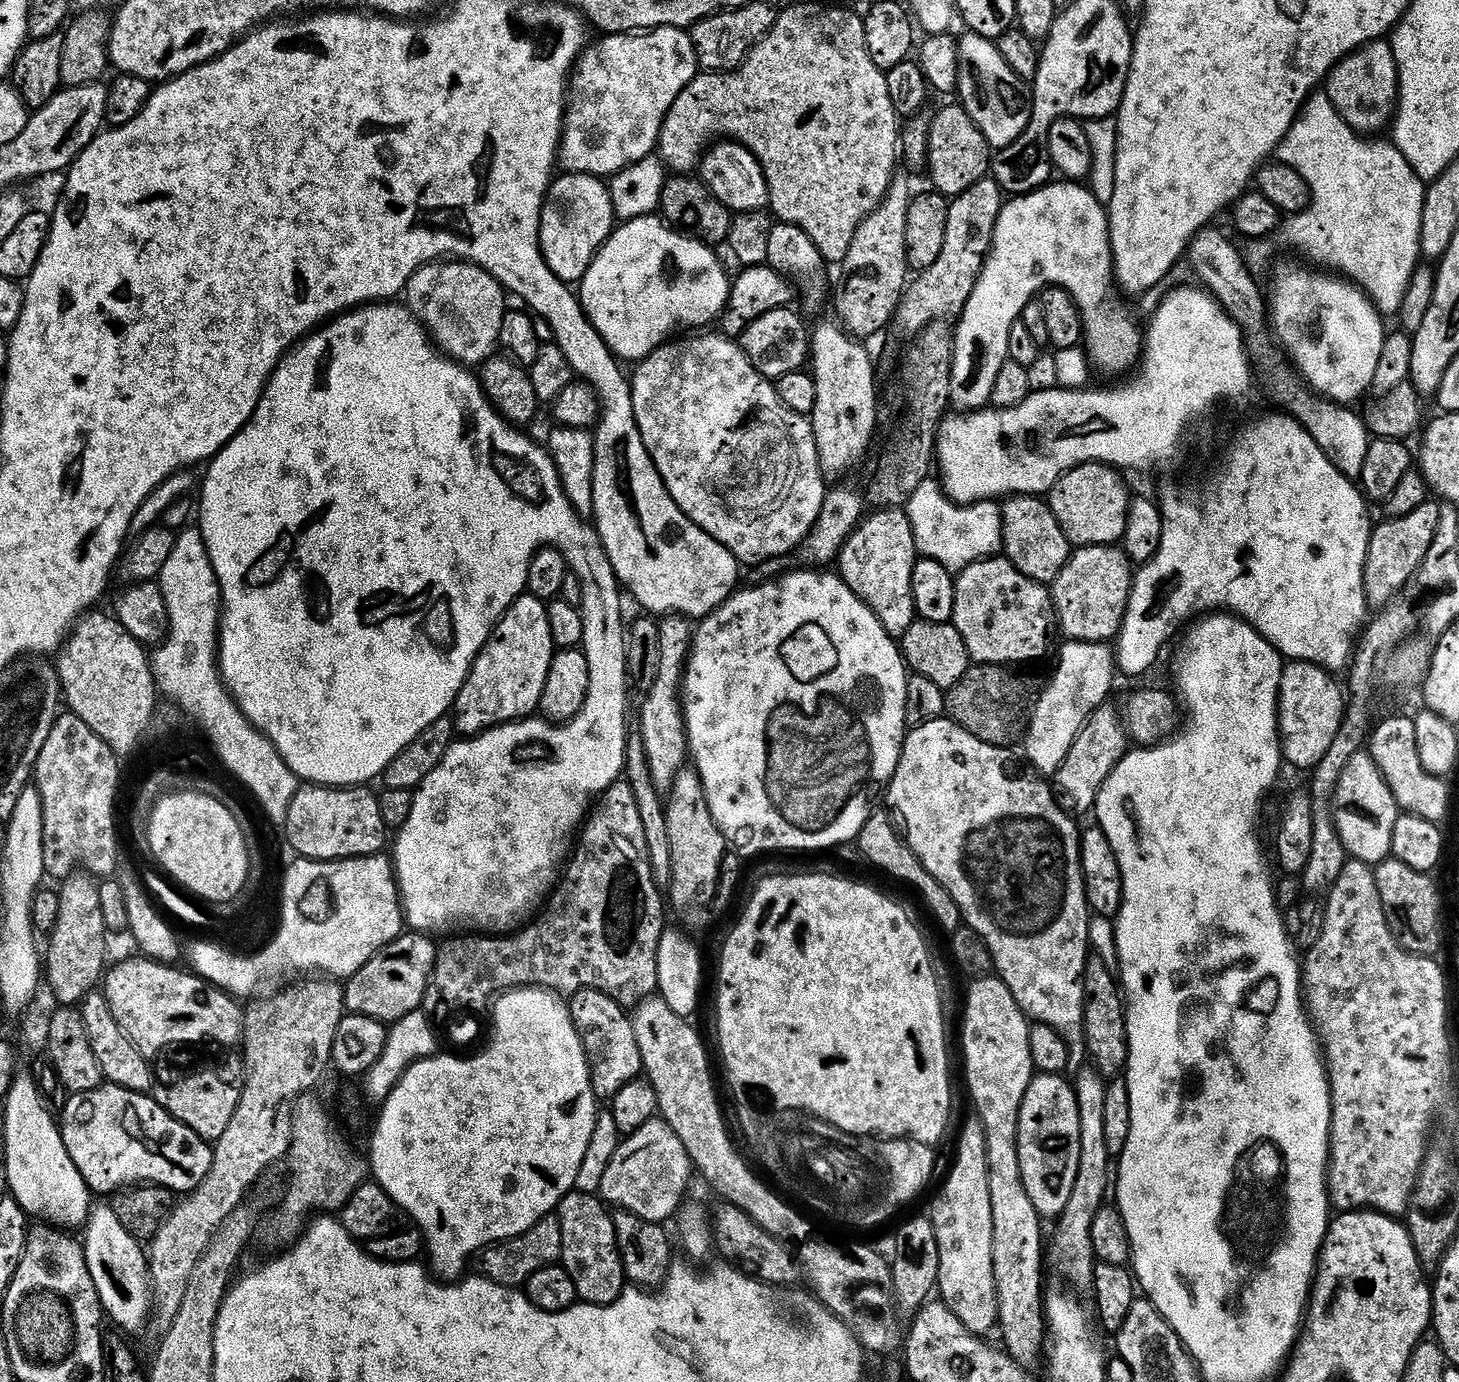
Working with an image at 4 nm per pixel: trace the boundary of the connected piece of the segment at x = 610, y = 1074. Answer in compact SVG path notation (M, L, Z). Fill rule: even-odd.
M593 988L575 993L570 1007L572 1020L588 1054L588 1065L592 1067L592 1085L597 1097L604 1102L611 1101L626 1082L637 1079L644 1072L644 1059L638 1050L638 1038L629 1013L617 1000Z

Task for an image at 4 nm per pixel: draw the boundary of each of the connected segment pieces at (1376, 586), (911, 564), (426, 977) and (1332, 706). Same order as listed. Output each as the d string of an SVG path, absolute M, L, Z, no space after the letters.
M1429 502L1418 506L1405 516L1385 519L1385 524L1377 523L1372 529L1370 550L1366 558L1364 589L1369 609L1383 610L1401 595L1404 587L1413 583L1416 571L1422 566L1430 550L1430 542L1441 535L1440 504Z
M881 507L873 512L876 513L873 516L871 513L845 542L840 551L838 575L859 600L870 606L891 636L903 638L918 618L914 600L914 570L918 559L914 530L907 511Z
M401 934L383 948L381 952L370 958L362 970L358 970L353 976L348 977L343 985L344 1007L351 1015L365 1016L385 1022L395 1022L406 1014L417 1011L420 1003L425 1003L428 989L432 982L432 971L436 969L437 941L428 934Z
M1293 660L1284 665L1284 677L1280 683L1278 697L1278 736L1282 741L1283 759L1287 763L1289 760L1296 768L1315 770L1326 758L1330 746L1334 746L1334 738L1338 738L1338 730L1344 725L1346 692L1341 685L1340 688L1336 685L1336 680L1337 677L1333 673L1319 668L1317 664Z

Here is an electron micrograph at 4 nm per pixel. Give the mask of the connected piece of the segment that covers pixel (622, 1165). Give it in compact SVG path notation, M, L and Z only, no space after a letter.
M657 1118L621 1139L614 1158L610 1158L610 1166L606 1166L599 1195L613 1209L633 1212L646 1222L664 1224L685 1203L684 1191L692 1180L692 1172L694 1176L692 1155L667 1120Z

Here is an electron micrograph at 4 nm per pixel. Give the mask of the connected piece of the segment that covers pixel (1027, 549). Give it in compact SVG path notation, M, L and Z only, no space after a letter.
M1015 495L1003 501L1002 511L1004 513L1003 555L1031 580L1036 580L1045 586L1051 585L1058 578L1058 574L1062 574L1062 570L1068 565L1068 559L1072 557L1074 551L1073 545L1068 543L1068 536L1062 530L1058 518L1054 518L1051 503L1040 496Z

